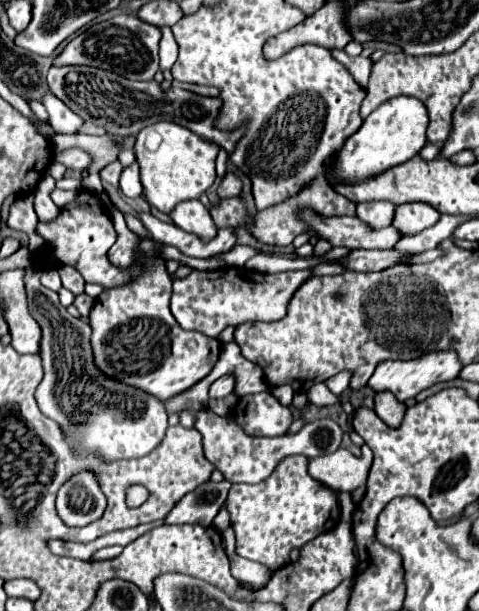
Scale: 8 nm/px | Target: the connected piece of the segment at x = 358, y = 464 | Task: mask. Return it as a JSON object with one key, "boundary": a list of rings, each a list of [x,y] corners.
{"boundary":[[[367,445],[361,447],[361,457],[355,457],[347,449],[337,449],[329,455],[319,455],[315,459],[309,459],[309,475],[313,479],[319,479],[333,487],[335,491],[347,491],[353,493],[353,501],[359,503],[359,499],[365,493],[367,473],[371,467],[373,453]]]}

